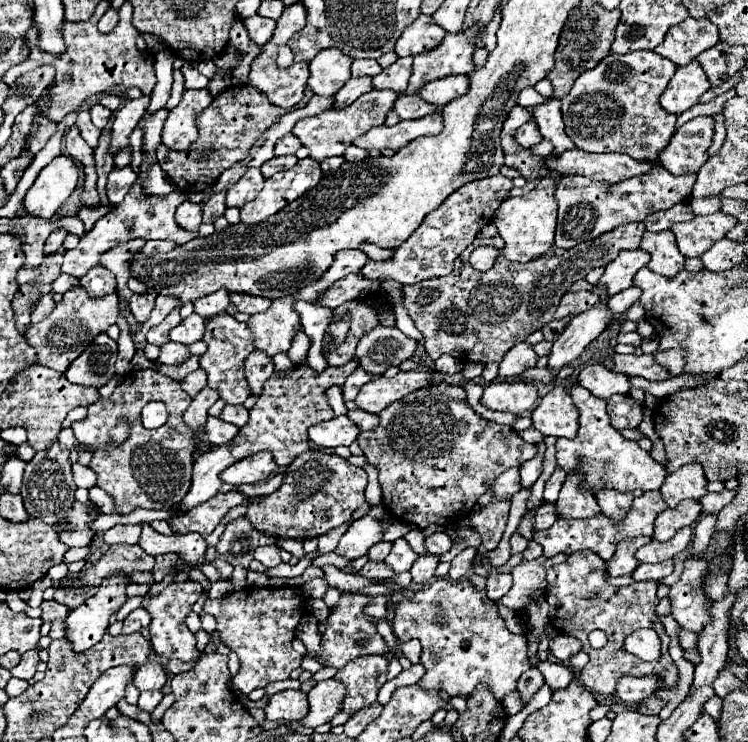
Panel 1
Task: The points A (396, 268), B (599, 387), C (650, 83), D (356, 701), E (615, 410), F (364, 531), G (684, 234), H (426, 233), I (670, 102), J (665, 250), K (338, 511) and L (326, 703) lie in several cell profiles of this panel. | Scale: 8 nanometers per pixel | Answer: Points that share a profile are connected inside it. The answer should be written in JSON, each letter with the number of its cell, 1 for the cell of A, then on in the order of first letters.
{"A":1,"B":2,"C":3,"D":4,"E":5,"F":6,"G":7,"H":1,"I":8,"J":9,"K":10,"L":11}

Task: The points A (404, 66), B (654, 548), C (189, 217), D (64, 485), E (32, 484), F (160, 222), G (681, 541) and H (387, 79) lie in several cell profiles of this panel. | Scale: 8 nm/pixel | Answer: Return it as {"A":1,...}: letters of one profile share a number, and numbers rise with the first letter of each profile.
{"A":1,"B":2,"C":3,"D":4,"E":4,"F":5,"G":2,"H":1}

